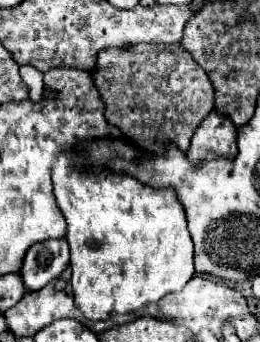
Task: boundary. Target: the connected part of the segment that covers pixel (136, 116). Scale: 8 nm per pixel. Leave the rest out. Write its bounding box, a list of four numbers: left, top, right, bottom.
[92,44,214,154]

